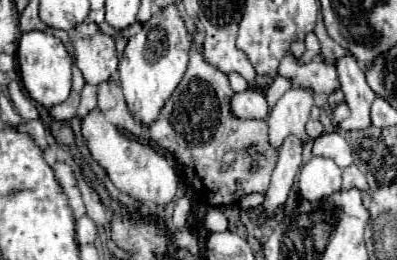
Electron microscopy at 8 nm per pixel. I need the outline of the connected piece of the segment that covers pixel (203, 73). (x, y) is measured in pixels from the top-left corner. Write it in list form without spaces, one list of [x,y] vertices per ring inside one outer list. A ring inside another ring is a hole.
[[[193,44],[191,58],[187,72],[183,80],[179,82],[177,90],[171,94],[163,110],[159,112],[159,118],[149,126],[147,132],[140,127],[140,122],[135,120],[128,111],[122,90],[117,82],[111,81],[112,91],[116,94],[117,103],[114,108],[107,111],[105,116],[119,130],[126,130],[134,136],[155,142],[157,146],[171,150],[177,154],[185,166],[185,176],[189,180],[189,186],[211,206],[223,206],[223,204],[235,204],[239,198],[259,192],[265,194],[269,188],[271,172],[277,164],[277,150],[269,144],[267,138],[267,122],[257,120],[239,120],[231,112],[231,98],[233,90],[229,88],[229,80],[223,72],[215,70],[213,66],[207,66],[203,60],[201,50]],[[255,142],[255,146],[265,148],[263,152],[263,170],[247,170],[251,166],[251,154],[245,152],[245,148]],[[233,150],[237,158],[231,164],[225,164],[225,152]]]

